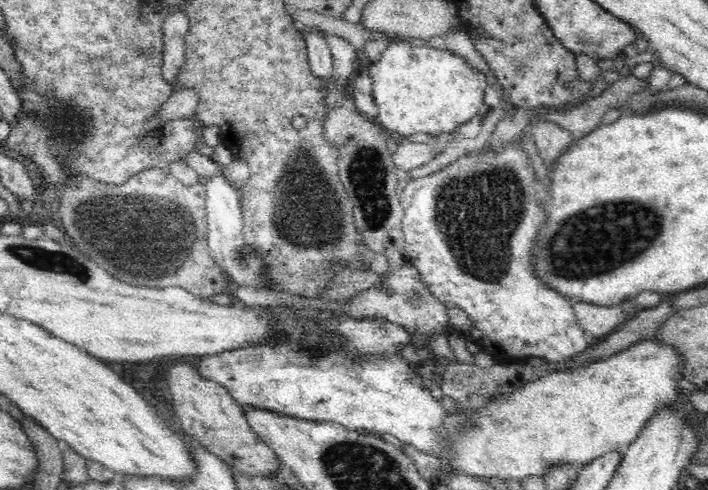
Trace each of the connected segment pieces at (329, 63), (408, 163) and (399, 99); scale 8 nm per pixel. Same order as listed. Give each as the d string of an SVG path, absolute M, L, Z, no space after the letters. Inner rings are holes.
M313 28L312 32L305 36L305 41L310 71L316 77L320 77L322 81L329 82L334 59L332 59L332 50L328 46L324 32L318 28Z
M400 140L397 149L390 151L390 157L399 173L405 173L432 162L441 153L442 149L436 149L430 144L401 144Z
M410 38L390 41L389 46L382 52L382 59L369 67L369 75L373 80L372 94L378 107L378 124L386 131L392 130L400 134L402 139L418 132L430 136L452 136L458 126L462 126L480 112L487 88L484 74L474 69L464 58L447 49L429 48L423 41Z

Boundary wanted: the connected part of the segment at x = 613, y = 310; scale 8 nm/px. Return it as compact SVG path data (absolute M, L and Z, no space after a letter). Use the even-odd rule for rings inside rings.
M577 299L572 300L571 305L579 326L585 330L592 340L610 334L616 326L624 322L625 318L628 318L620 305L598 306Z

